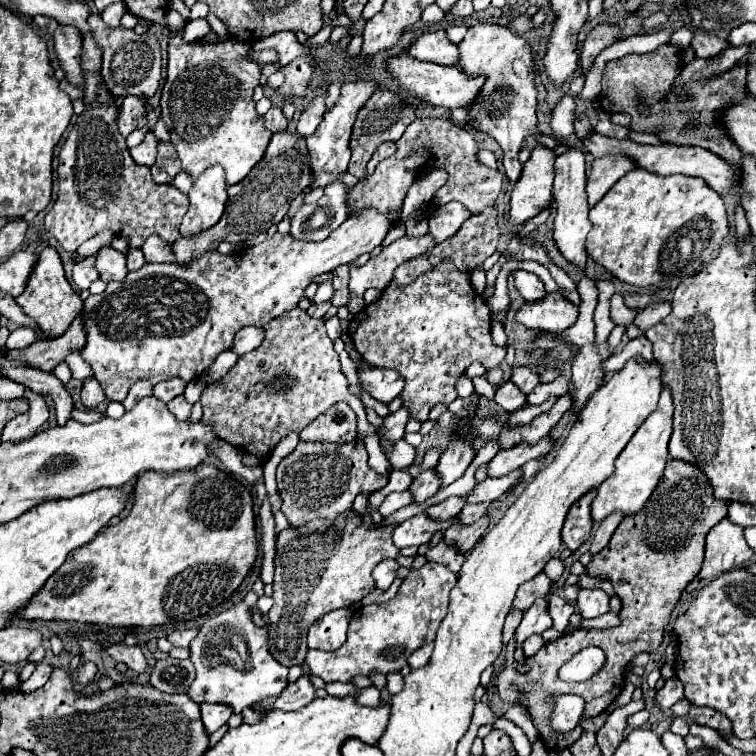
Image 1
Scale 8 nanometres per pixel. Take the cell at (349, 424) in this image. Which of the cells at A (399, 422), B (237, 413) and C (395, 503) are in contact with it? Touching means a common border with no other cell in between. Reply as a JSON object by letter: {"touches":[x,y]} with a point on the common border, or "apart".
{"A":"apart","B":{"touches":[329,408]},"C":"apart"}

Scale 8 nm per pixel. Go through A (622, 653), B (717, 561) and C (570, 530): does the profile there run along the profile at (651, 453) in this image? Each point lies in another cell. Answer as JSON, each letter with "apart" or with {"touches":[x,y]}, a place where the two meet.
{"A":{"touches":[652,492]},"B":"apart","C":{"touches":[589,506]}}

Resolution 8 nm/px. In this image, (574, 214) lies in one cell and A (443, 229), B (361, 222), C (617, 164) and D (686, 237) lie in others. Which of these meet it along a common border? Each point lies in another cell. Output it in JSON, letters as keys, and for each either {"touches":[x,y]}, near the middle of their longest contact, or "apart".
{"A":"apart","B":"apart","C":{"touches":[585,190]},"D":{"touches":[587,234]}}

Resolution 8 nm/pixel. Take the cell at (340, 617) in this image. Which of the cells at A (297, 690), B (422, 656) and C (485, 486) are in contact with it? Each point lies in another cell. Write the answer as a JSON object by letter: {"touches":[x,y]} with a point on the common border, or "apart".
{"A":"apart","B":"apart","C":"apart"}

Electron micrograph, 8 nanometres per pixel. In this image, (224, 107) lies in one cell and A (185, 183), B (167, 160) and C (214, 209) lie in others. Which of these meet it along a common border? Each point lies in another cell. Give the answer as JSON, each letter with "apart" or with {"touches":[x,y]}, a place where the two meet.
{"A":{"touches":[188,174]},"B":{"touches":[177,153]},"C":{"touches":[221,169]}}

